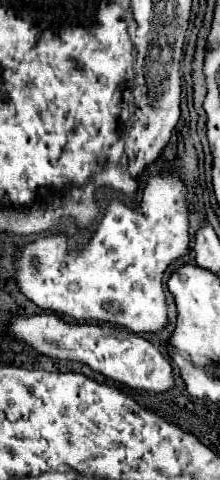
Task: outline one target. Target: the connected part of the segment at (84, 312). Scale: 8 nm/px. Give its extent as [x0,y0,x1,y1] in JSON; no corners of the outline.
[16,170,190,334]

